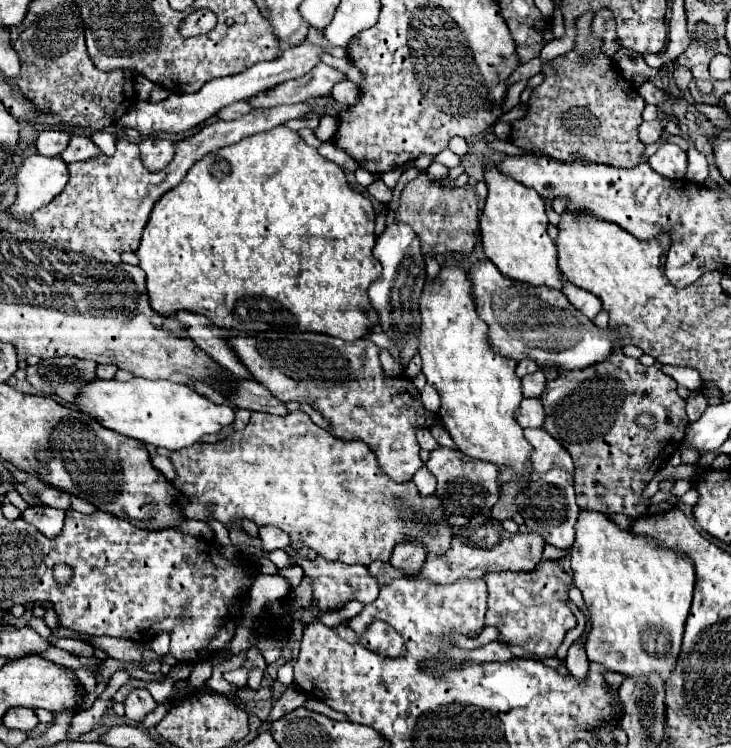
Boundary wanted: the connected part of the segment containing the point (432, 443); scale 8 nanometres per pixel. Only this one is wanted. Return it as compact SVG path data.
M426 428L418 432L418 444L420 444L420 446L422 446L424 450L428 450L428 452L440 446L440 444L438 444L438 442L436 442L436 440L432 438L432 434L430 434L430 430L426 430Z

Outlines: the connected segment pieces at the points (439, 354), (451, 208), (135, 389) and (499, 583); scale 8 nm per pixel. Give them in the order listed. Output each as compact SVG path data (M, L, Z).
M444 262L438 276L426 282L420 296L420 318L418 350L422 356L422 372L442 398L440 418L460 452L492 462L498 468L506 464L514 468L516 478L502 486L500 500L492 508L492 518L500 522L512 518L518 512L514 496L522 490L520 480L528 476L528 456L532 452L522 428L514 420L522 400L520 378L514 372L516 360L496 354L488 342L488 324L476 314L472 282L458 262Z
M420 172L416 180L406 184L402 192L400 208L396 210L396 218L414 228L414 232L420 236L424 254L432 254L432 256L448 254L448 252L470 254L480 238L478 202L476 202L474 188L472 186L454 188L446 180L430 182L424 178L424 174L426 172Z
M98 378L80 388L76 404L82 412L96 418L96 422L100 422L104 428L142 440L146 444L164 446L168 450L182 450L192 446L200 440L200 436L220 432L234 420L234 410L230 406L218 406L196 394L190 386L174 384L170 380L132 378L128 382L118 382L114 378Z
M544 560L532 572L488 572L482 576L488 586L488 612L484 626L498 630L496 642L522 646L536 658L554 658L568 630L576 626L576 616L568 606L572 578L558 562Z

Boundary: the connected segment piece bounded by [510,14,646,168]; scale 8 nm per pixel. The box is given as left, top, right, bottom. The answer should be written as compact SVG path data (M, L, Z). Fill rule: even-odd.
M584 14L578 20L578 38L576 38L576 48L564 58L554 58L544 64L544 82L532 92L530 96L530 110L526 118L512 122L512 134L510 142L524 152L532 154L542 154L550 156L556 160L570 160L570 158L586 158L590 162L602 162L608 166L616 168L634 168L640 162L644 162L642 154L646 150L644 144L640 144L638 138L638 126L642 124L642 110L646 106L644 98L638 94L638 88L632 88L628 82L620 78L616 72L614 64L600 52L602 40L590 36L590 24L592 24L592 14Z

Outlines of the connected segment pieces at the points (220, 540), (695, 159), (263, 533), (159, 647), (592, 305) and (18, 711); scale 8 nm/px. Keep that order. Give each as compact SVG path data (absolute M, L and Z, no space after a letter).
M206 520L208 524L210 524L210 528L214 530L216 542L222 547L228 547L231 545L231 541L229 538L229 532L226 526L221 522L212 522L212 520Z
M696 148L688 150L688 172L686 172L686 178L690 182L698 182L698 184L704 184L708 180L706 158Z
M258 526L258 536L262 540L262 550L264 552L272 552L276 548L286 550L290 546L290 538L288 534L284 534L280 528L276 526Z
M160 634L158 638L154 638L154 640L150 642L150 650L152 650L158 658L166 656L166 654L170 652L170 636L168 636L168 634Z
M566 280L566 284L562 284L562 292L570 300L570 304L574 308L578 308L582 314L586 314L590 320L602 310L602 304L600 304L600 300L596 296L592 296L590 292L584 292L580 288L576 288L568 280Z
M10 708L2 720L8 728L14 728L14 730L22 730L22 732L30 732L36 724L38 724L38 718L36 718L36 712L30 710L30 708Z

